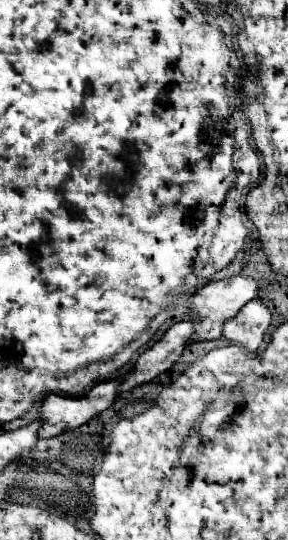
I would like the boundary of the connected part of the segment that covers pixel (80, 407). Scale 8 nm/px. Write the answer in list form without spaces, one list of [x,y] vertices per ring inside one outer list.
[[[122,378],[106,380],[96,384],[86,396],[82,398],[66,398],[50,394],[42,404],[42,418],[44,426],[40,430],[40,436],[58,436],[62,432],[74,430],[106,408],[112,406],[112,402],[118,396],[118,386],[122,384]]]

